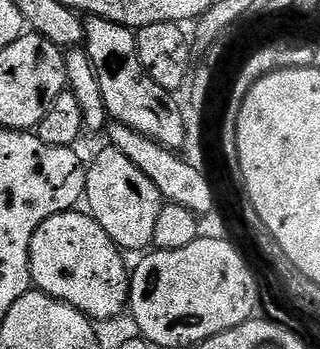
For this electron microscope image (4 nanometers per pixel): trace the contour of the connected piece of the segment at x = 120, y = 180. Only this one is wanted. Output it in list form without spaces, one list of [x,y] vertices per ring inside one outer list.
[[[106,146],[94,161],[89,161],[85,207],[119,249],[127,253],[141,253],[153,245],[156,218],[160,218],[163,203],[160,190],[156,190],[156,186],[152,186],[152,182],[148,182],[148,178],[144,178],[144,174],[140,174],[140,170],[136,170],[136,166],[132,166],[132,162],[128,162],[128,158],[124,158],[124,154],[120,154],[120,150],[113,146]]]

